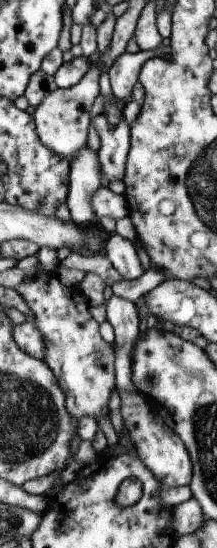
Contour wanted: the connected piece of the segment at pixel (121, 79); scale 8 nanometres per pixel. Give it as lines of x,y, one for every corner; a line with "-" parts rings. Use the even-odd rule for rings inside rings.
167,42
159,45
156,49
136,53
121,53
108,68
109,84
111,95
118,99
130,101
131,89
142,67
142,64
151,57
158,57
160,53
170,54
170,47

